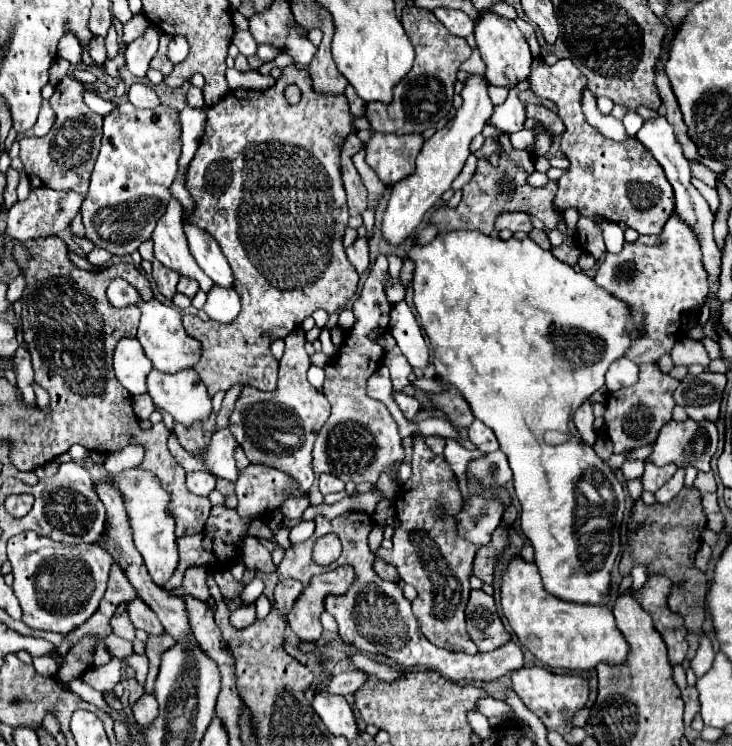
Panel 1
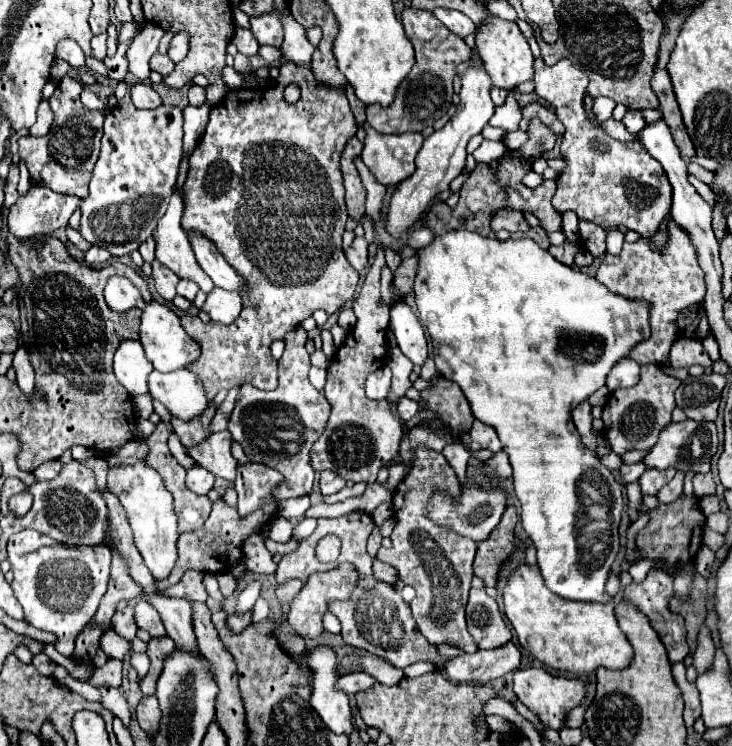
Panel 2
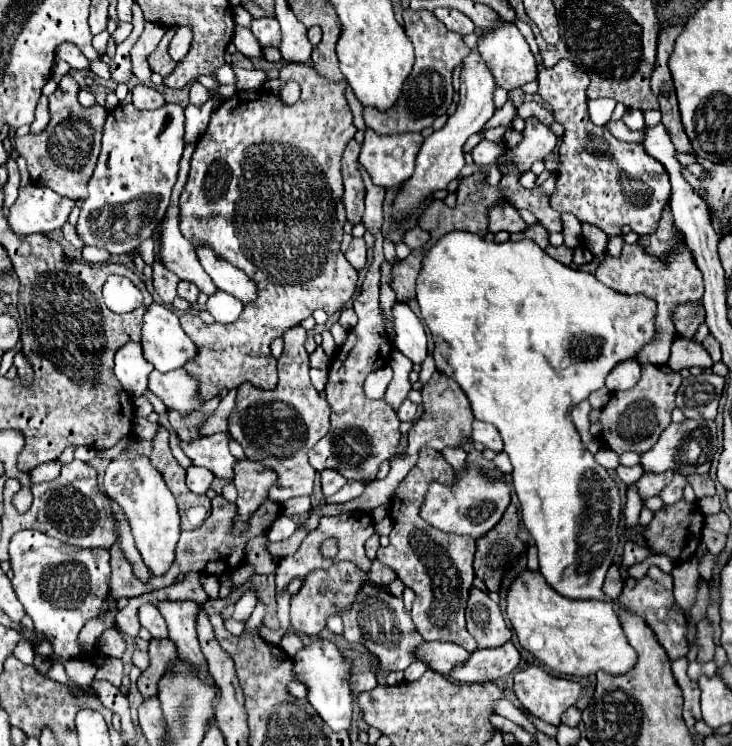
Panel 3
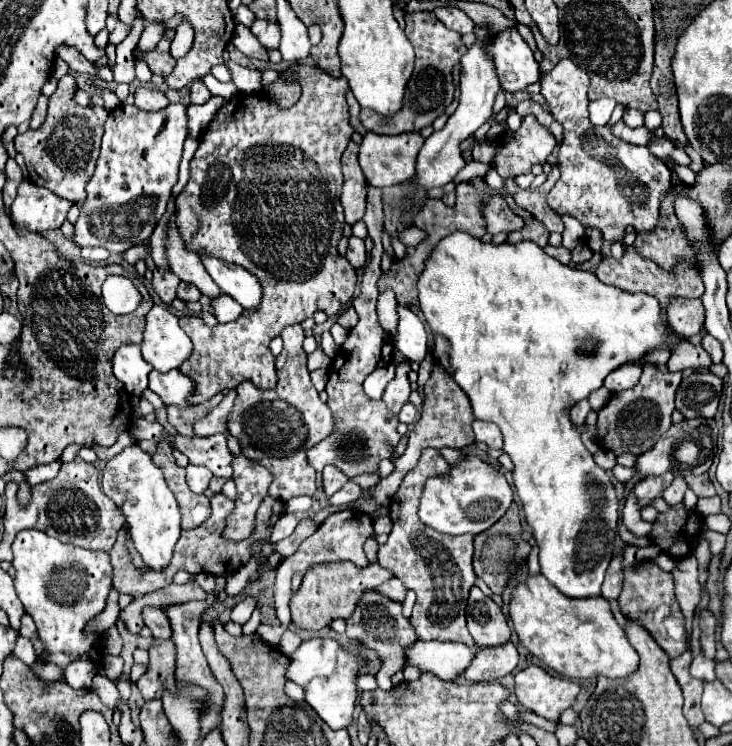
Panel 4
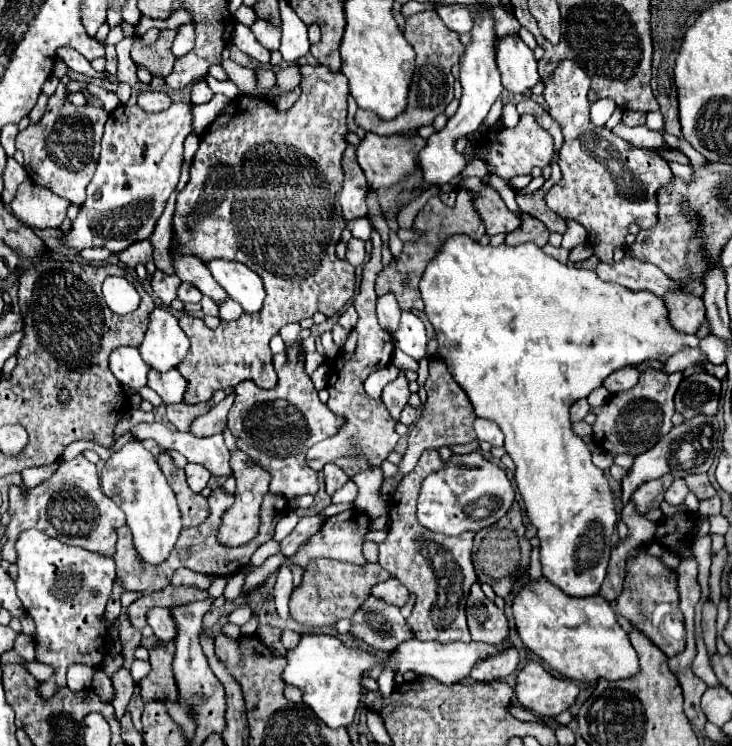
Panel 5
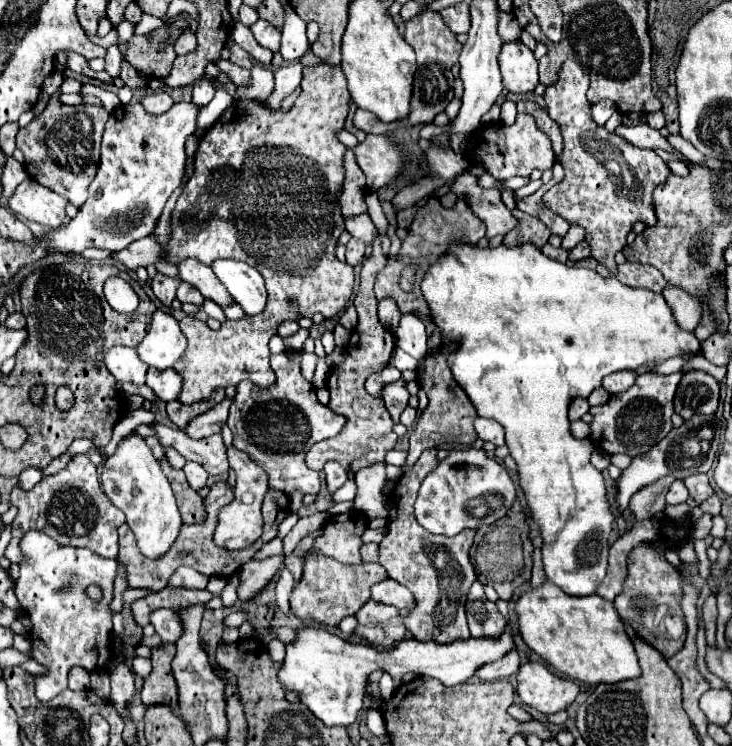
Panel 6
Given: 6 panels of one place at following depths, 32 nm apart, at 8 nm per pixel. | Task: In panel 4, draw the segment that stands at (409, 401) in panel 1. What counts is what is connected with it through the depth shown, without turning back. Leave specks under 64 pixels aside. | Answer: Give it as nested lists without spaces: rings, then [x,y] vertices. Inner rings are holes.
[[[406,402],[404,406],[402,406],[402,410],[400,410],[400,414],[398,414],[398,420],[400,422],[406,422],[406,424],[412,424],[414,420],[416,420],[416,406],[412,404],[412,402]]]

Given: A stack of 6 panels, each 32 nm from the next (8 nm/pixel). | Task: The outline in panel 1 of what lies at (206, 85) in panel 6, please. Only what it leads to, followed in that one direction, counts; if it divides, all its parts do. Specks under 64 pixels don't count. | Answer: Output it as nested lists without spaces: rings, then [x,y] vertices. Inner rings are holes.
[[[190,86],[188,94],[186,94],[186,102],[188,102],[190,108],[202,108],[202,106],[204,106],[202,88],[194,88],[194,86]]]

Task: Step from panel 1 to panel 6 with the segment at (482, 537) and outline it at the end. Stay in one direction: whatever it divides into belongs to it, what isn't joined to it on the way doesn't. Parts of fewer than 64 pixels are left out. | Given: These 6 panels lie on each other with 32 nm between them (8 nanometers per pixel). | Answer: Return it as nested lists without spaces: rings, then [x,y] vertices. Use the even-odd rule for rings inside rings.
[[[450,450],[448,458],[424,478],[414,508],[418,522],[432,534],[456,536],[466,528],[478,530],[480,526],[492,524],[506,516],[514,498],[516,488],[508,476],[508,470],[488,458],[484,450]]]

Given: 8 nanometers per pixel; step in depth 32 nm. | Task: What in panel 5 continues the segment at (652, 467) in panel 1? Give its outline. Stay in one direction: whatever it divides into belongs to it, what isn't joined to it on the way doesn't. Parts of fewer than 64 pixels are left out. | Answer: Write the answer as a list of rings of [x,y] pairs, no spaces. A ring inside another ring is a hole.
[[[664,474],[656,480],[648,480],[648,482],[640,484],[632,494],[632,500],[634,500],[638,512],[644,514],[648,508],[658,508],[660,500],[664,498],[664,492],[672,484],[672,480],[674,480],[672,474]]]

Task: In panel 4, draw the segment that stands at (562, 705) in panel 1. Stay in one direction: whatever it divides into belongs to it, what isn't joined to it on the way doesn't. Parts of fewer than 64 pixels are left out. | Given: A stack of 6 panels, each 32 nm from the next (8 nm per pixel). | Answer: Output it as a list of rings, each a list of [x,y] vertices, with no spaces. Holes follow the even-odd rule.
[[[528,666],[516,674],[518,702],[554,724],[558,724],[560,714],[574,704],[578,692],[580,686],[576,682],[552,676],[540,666]]]

